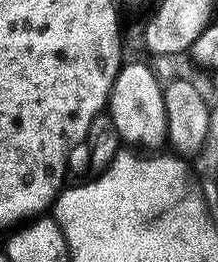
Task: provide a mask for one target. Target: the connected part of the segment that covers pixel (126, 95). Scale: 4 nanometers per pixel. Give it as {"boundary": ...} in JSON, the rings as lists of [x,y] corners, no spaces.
{"boundary":[[[135,61],[124,64],[111,88],[109,115],[117,127],[120,142],[127,147],[140,145],[143,151],[159,151],[167,140],[167,112],[163,98],[163,85],[155,78],[153,70]]]}

